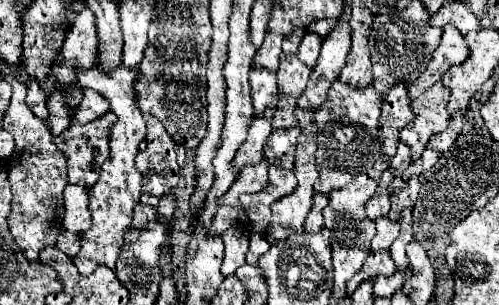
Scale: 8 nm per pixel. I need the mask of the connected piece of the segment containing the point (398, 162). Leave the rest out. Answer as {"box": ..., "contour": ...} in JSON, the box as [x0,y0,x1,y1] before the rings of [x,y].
{"box":[389,142,412,170],"contour":[[[400,142],[400,144],[398,144],[398,152],[396,152],[394,158],[391,158],[389,167],[393,170],[404,170],[410,162],[412,162],[412,158],[410,158],[410,148]]]}

